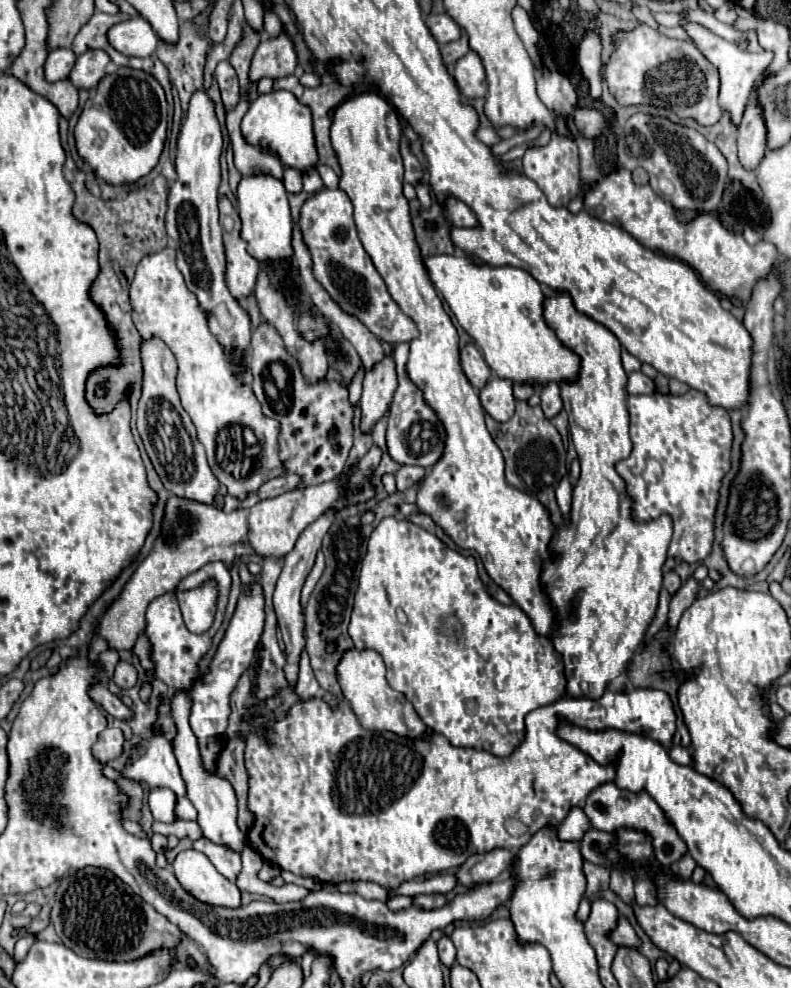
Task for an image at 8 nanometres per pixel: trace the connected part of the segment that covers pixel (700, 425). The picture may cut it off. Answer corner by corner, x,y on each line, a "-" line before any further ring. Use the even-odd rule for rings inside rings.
688,390
682,396
660,392
628,396
628,410
634,450
630,458
618,462
616,470
626,480
628,494
634,498
634,518
648,522
660,514
670,514
674,520
674,536
668,556
686,562
702,562
712,550
718,490
724,474
730,470
732,426
728,410
712,406
706,394
698,390
-
648,458
658,460
664,468
656,484
642,480
644,462

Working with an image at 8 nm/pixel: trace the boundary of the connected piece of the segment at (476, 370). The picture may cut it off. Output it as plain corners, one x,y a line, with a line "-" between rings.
474,342
466,344
464,350
462,350
462,368
464,368
464,374
468,376
468,380
472,382
472,386
476,390
480,390
490,378
490,368
486,366
484,356
476,348

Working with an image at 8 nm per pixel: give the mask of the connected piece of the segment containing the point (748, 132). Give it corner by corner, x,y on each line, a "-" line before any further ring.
750,98
746,114
742,118
742,124
738,128
738,160
746,170
756,170
766,154
766,126
762,122
762,108

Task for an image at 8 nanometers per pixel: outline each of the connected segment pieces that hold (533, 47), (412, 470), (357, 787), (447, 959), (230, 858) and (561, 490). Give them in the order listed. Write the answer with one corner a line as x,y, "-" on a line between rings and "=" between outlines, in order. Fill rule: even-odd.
516,6
516,8
512,10
512,20
514,20
516,32
518,32
520,40
524,42
528,54
532,56
532,60
536,60
538,54
540,54
540,52
538,52
538,44
536,44
536,42
538,42
538,32
534,30
534,26
532,26
526,10
520,8
520,6
=
400,466
396,472
396,488
404,492
406,488
414,486
424,476
424,468
420,466
=
634,688
634,690
618,690
618,692
612,692
612,690
606,690
604,696
598,700
598,702
590,702
586,698
570,698
570,696
564,696
548,706
542,706
542,708
536,708
532,710
528,716
526,716
526,738
524,742
516,748
514,754
506,756
506,758
496,758
492,756
490,752
486,750
474,750
474,748
456,748
452,746
442,734
438,732
428,732
426,738
416,738
416,740
410,740
410,738
402,738
398,734
392,734
392,732
376,732
376,730
366,730
360,726
356,714
352,712
350,704
344,700
344,702
338,702
336,708
330,708
326,702
322,700
308,700
308,702
298,702
290,708
288,716
280,722
274,722
270,728
266,730
258,730
258,728
248,728
248,746
246,746
246,770
250,774
250,794
248,794
248,808
252,810
252,814
256,816
256,822
252,824
250,832
248,832
248,842
250,846
258,848
258,852
262,854
264,860
274,860
282,870
288,870
288,872
294,872
298,876
310,876
314,880
320,880
320,882
334,882
338,884
338,878
340,882
354,882
354,880
366,880
366,882
376,882
380,884
382,888
398,888
402,882
406,880
414,880
416,876
424,876
424,874
434,874
434,872
446,872
446,870
456,870
460,864
464,864
470,856
474,854
480,854
480,852
490,852
494,848
510,848
510,850
518,850
522,848
538,830
550,826
550,828
556,828
564,818
566,814
570,812
570,808
578,806
582,808
588,794
598,788
600,784
606,784
606,782
612,782
614,776
616,776
616,768
614,764
606,764
606,766
600,766
598,762
594,762
588,754
584,754
580,748
564,742
556,730
560,726
560,720
564,722
570,722
572,726
578,726
578,728
586,728
586,730
592,730
592,732
604,732
604,730
620,730
620,732
628,732
628,734
642,734
642,736
650,736
650,740
656,740
660,742
666,750
672,746
672,738
674,738
674,732
676,732
676,712
674,712
674,706
672,706
672,700
666,692
662,690
654,690
654,688
-
508,820
520,820
520,836
512,836
506,828
=
440,938
438,940
438,954
440,954
440,962
444,966
452,966
454,960
456,960
456,946
452,944
450,938
=
200,838
194,842
194,850
208,856
208,860
218,868
220,874
224,874
228,880
236,882
236,876
242,870
240,854
234,854
232,850
222,850
222,846
214,846
210,840
=
568,474
562,478
562,482
556,488
556,498
558,498
558,506
562,510
562,514
570,514
570,498
572,498
572,484
568,480

